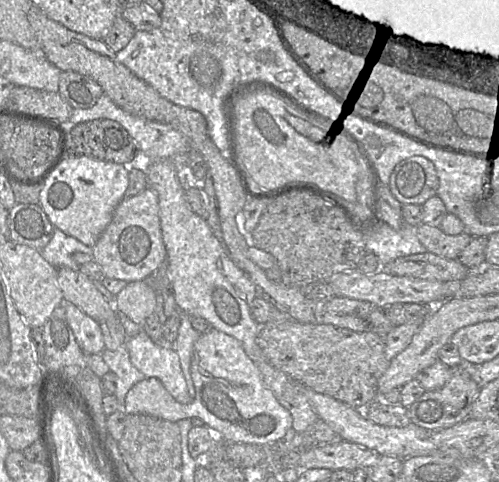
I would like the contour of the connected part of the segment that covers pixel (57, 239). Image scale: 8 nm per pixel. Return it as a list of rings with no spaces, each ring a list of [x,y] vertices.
[[[54,228],[53,236],[49,243],[40,250],[41,256],[55,268],[67,267],[78,271],[80,265],[72,258],[75,252],[92,254],[92,247],[64,234],[57,228]]]

